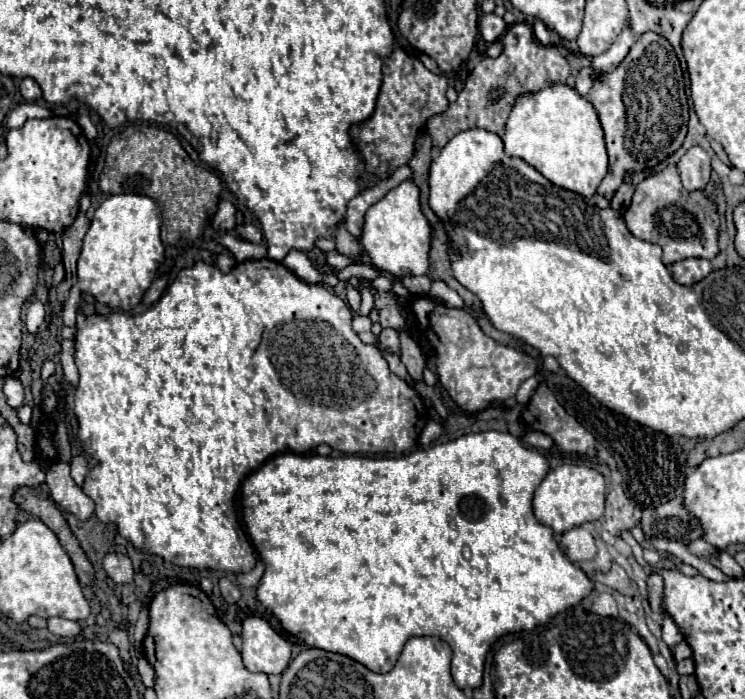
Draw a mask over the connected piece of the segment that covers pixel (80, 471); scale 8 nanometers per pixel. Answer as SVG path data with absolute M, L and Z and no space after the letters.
M76 454L72 458L72 478L74 478L74 482L78 486L82 486L86 472L88 472L88 460L86 460L86 456L84 454Z

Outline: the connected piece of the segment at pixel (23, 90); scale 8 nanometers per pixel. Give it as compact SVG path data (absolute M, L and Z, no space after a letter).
M24 78L20 82L20 94L26 98L26 100L38 100L42 96L42 90L40 86L32 80L32 78Z

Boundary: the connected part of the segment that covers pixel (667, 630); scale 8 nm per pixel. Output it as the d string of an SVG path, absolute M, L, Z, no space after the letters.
M664 618L664 622L662 622L662 640L666 642L666 646L672 650L678 642L682 642L684 638L682 638L682 634L680 634L680 630L678 630L678 626L676 626L676 622L672 620L672 618Z

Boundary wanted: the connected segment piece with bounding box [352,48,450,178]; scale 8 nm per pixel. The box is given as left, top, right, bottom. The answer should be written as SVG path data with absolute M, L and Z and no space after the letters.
M396 48L384 60L384 82L378 94L376 112L366 122L352 128L352 140L366 162L366 170L376 178L388 178L396 168L408 164L414 154L416 134L426 126L426 120L448 108L446 88L450 80L446 76L430 72L418 58Z

